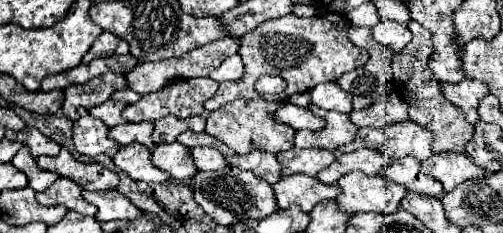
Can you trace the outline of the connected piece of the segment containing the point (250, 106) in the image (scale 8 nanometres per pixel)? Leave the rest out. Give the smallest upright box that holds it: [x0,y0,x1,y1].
[206,99,296,155]

